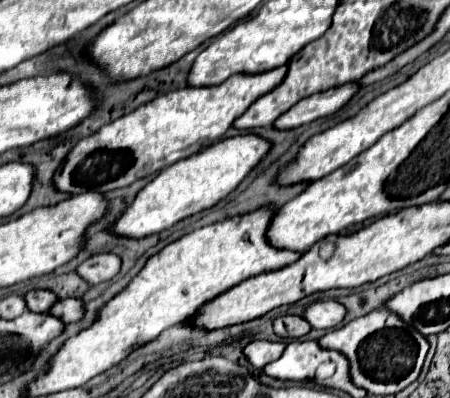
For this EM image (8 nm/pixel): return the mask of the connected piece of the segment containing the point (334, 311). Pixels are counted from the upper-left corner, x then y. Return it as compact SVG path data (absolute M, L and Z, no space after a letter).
M336 300L314 302L304 312L304 318L312 324L312 328L324 328L324 330L336 328L344 320L344 316L346 316L346 308Z

